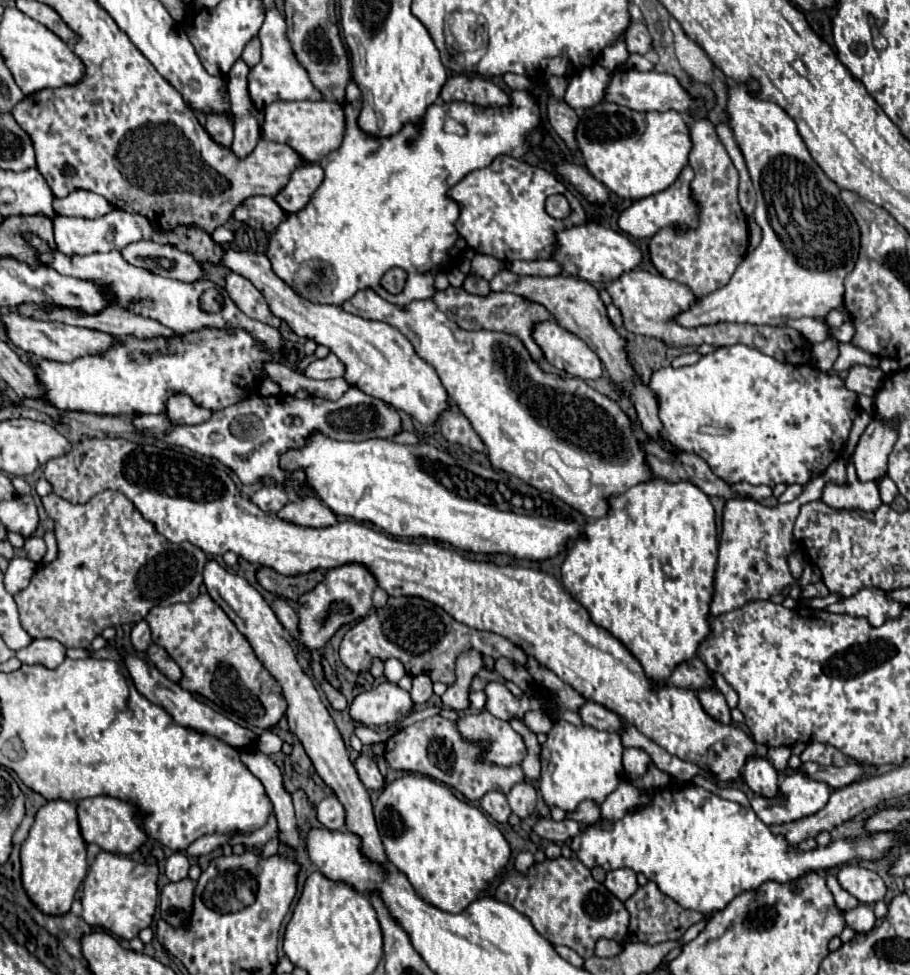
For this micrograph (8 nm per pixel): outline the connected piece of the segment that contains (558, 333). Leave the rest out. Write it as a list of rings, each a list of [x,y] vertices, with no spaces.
[[[554,319],[534,325],[532,339],[542,349],[548,363],[558,371],[566,371],[580,379],[598,379],[604,375],[598,355],[580,337],[562,329]]]

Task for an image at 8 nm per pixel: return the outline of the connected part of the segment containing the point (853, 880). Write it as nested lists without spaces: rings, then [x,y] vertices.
[[[842,865],[838,871],[838,883],[866,905],[874,905],[876,901],[884,899],[886,893],[886,885],[880,875],[860,865]]]

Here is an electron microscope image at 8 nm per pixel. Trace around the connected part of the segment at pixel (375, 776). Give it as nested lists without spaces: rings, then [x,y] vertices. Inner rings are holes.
[[[360,755],[356,761],[354,761],[354,767],[358,771],[358,777],[360,781],[364,783],[366,789],[380,789],[384,785],[384,777],[378,769],[378,765],[374,763],[372,757],[368,755]]]

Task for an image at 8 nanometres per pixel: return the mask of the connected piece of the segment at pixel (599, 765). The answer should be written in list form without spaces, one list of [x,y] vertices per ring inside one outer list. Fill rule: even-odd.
[[[558,719],[548,733],[548,741],[542,745],[542,779],[540,791],[544,801],[552,807],[558,805],[566,813],[574,811],[580,801],[592,799],[602,803],[616,785],[624,779],[622,767],[622,741],[620,733],[598,731],[594,727],[576,727]]]

